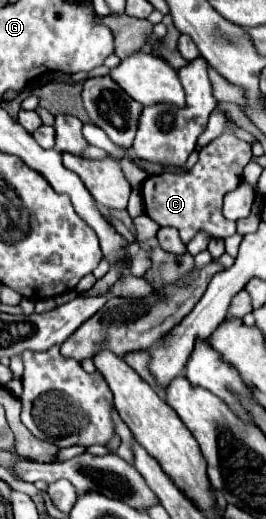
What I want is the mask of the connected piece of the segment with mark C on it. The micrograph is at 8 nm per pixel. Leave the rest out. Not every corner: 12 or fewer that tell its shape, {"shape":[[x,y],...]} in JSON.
{"shape":[[230,131],[186,175],[150,175],[146,215],[180,231],[230,237],[222,197],[242,181],[250,145]]}

